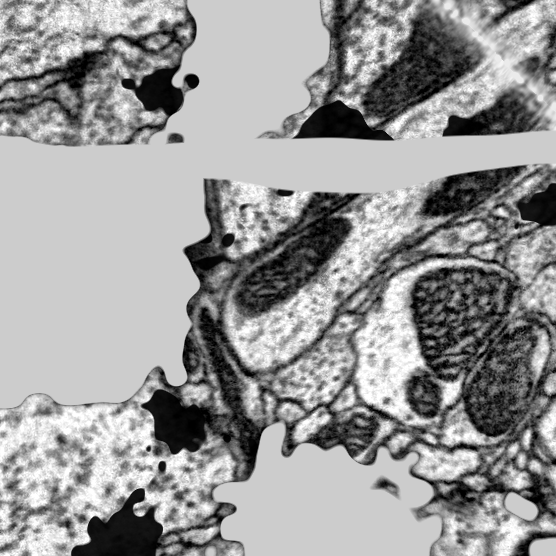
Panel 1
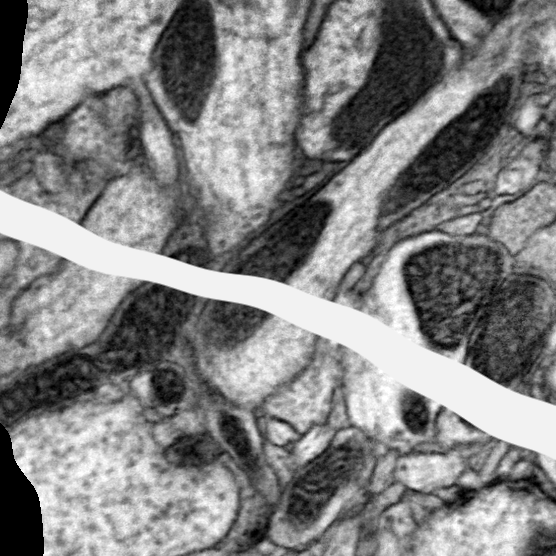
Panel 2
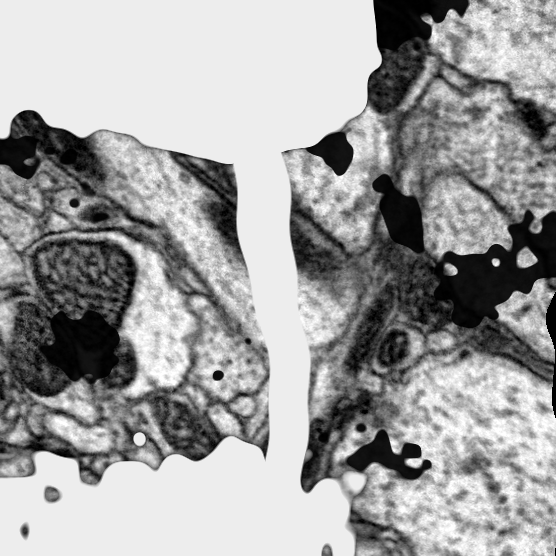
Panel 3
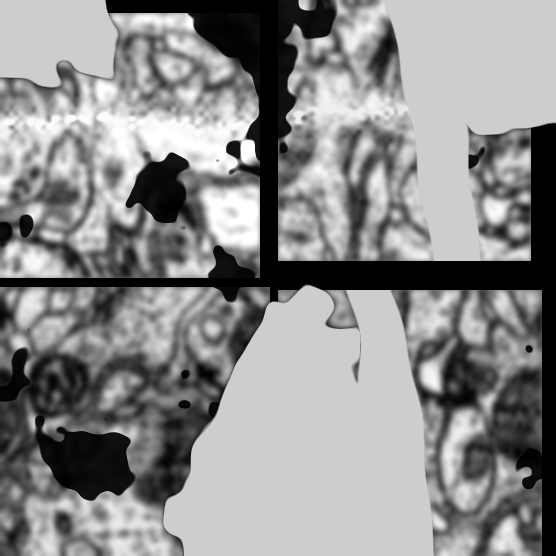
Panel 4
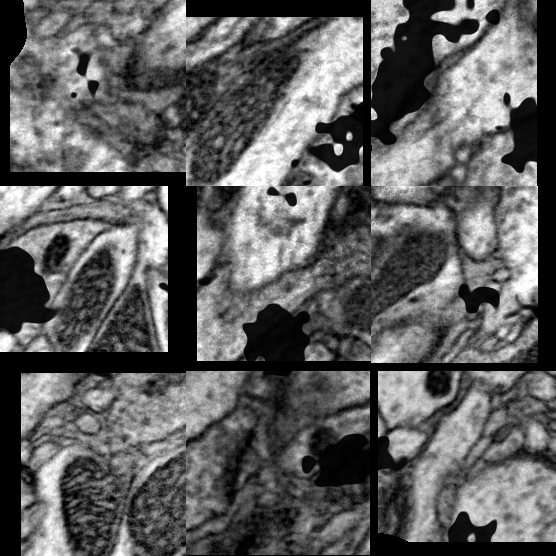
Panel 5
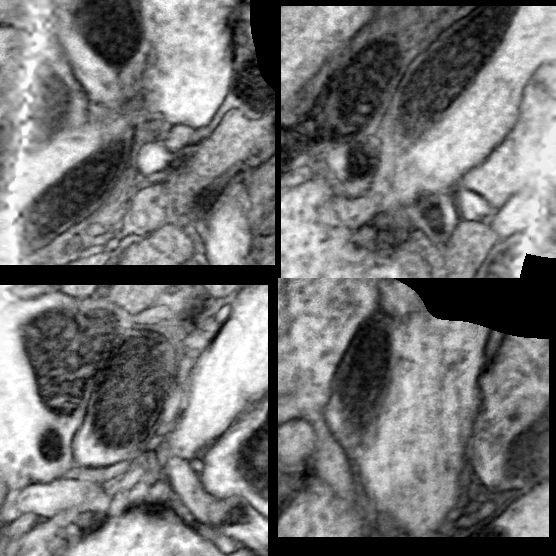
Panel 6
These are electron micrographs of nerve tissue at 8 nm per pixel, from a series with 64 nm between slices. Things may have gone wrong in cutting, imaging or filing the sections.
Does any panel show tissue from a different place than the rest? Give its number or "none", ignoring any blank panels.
4

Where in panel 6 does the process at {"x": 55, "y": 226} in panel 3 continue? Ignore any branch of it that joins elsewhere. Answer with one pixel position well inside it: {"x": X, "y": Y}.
{"x": 81, "y": 289}

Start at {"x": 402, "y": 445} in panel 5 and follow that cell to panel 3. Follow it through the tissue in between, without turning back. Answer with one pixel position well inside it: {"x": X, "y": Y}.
{"x": 92, "y": 440}

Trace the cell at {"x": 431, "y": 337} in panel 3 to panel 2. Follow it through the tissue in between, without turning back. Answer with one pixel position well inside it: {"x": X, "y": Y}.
{"x": 108, "y": 395}

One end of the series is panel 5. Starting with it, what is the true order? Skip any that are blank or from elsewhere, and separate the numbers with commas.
5, 6, 2, 1, 3

